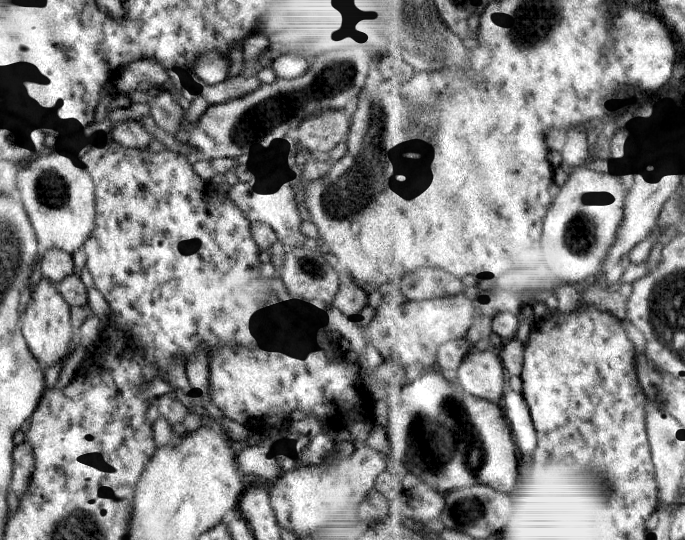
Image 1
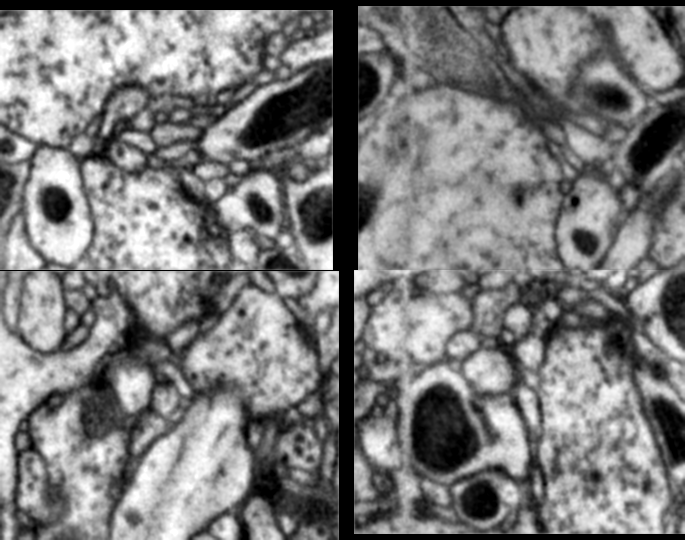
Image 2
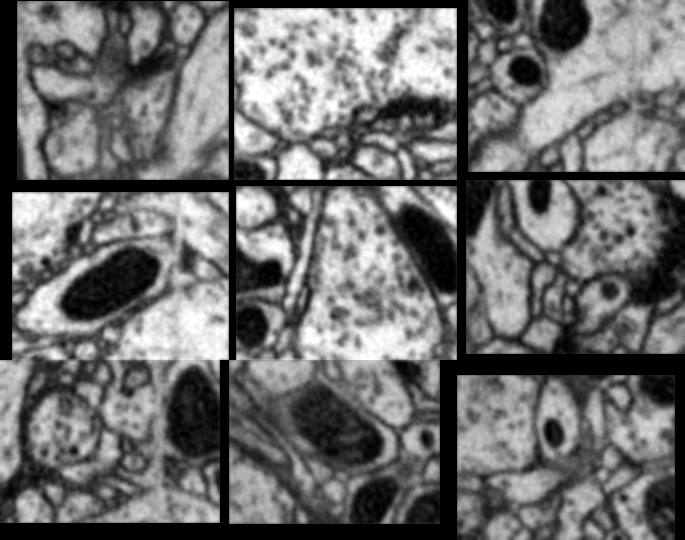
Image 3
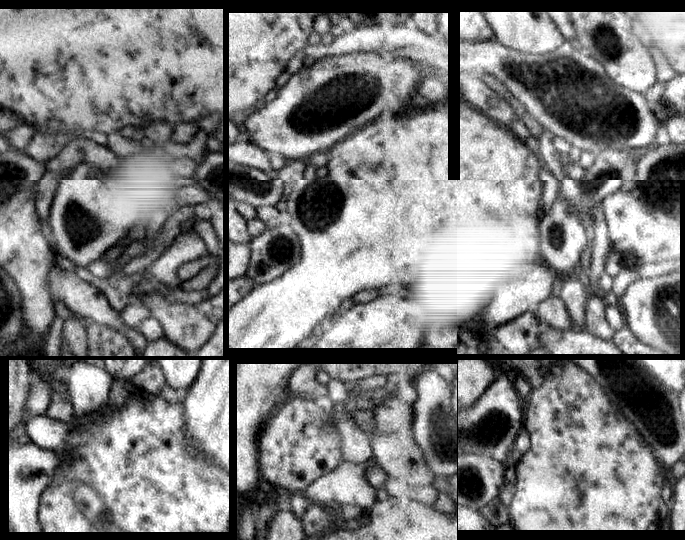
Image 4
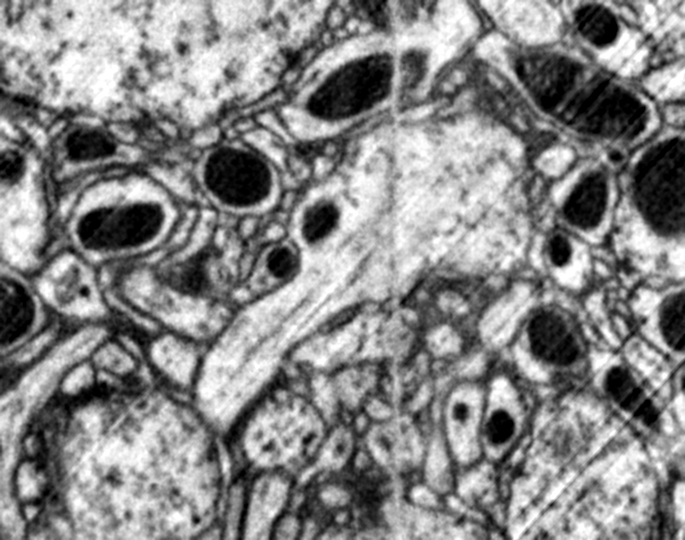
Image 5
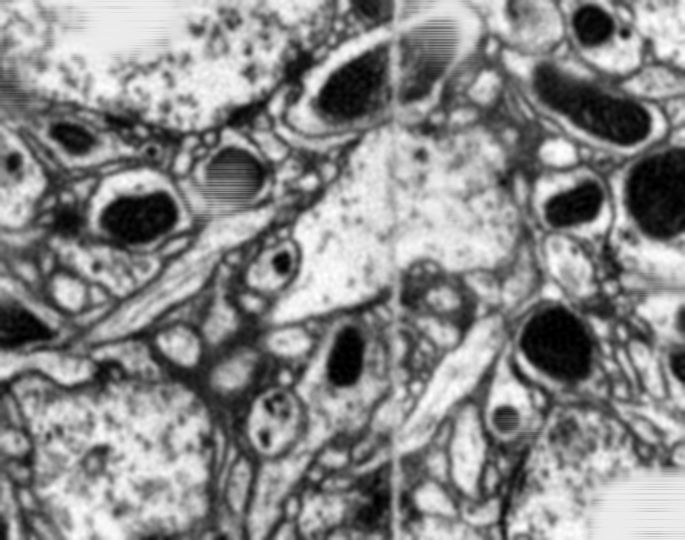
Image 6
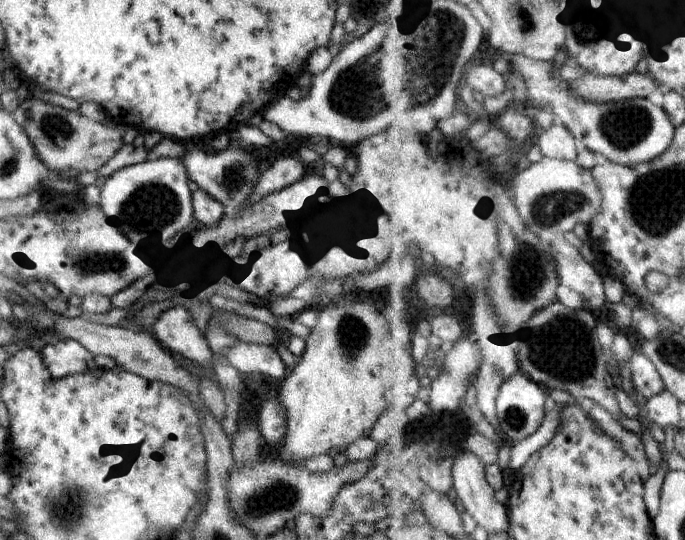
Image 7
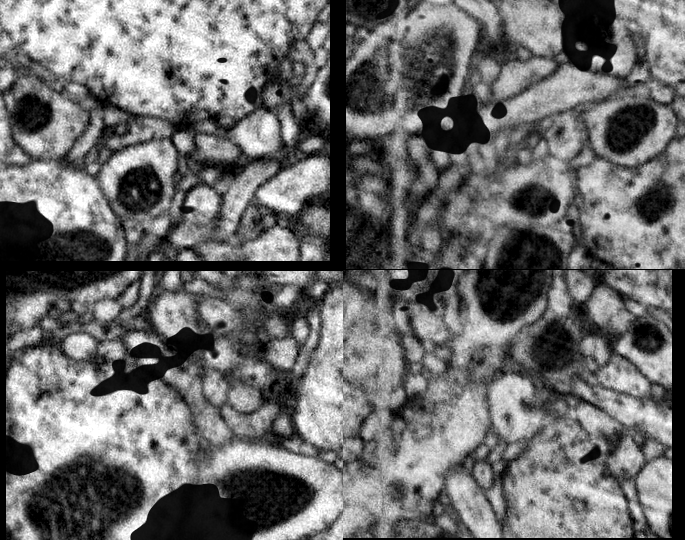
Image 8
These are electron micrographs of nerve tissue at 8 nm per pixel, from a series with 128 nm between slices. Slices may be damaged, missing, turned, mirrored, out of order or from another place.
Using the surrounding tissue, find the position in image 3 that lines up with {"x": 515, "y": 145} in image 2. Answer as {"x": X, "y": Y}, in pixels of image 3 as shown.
{"x": 254, "y": 483}

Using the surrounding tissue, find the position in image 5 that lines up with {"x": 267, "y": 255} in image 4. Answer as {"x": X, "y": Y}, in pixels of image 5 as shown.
{"x": 267, "y": 268}

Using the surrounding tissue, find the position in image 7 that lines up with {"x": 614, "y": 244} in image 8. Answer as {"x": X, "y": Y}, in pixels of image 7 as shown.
{"x": 611, "y": 246}

